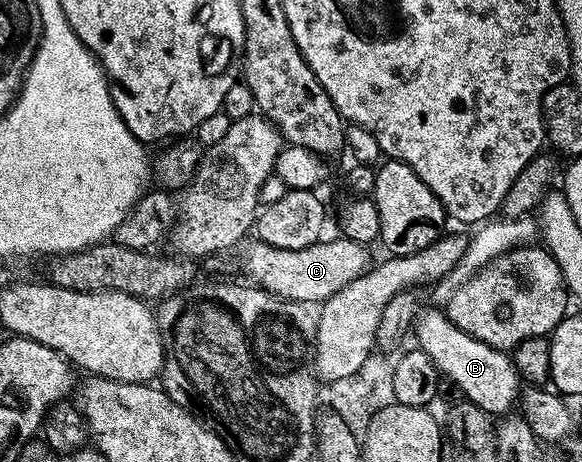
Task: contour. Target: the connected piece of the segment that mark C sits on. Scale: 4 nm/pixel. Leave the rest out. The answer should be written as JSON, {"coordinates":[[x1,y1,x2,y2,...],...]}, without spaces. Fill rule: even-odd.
{"coordinates":[[248,237,239,244,240,263,251,282,262,291,288,299,292,303,323,305,338,289,346,289,350,281,362,277,370,266,369,248,358,241,335,237,327,243,321,241,306,249,274,249,266,241]]}

